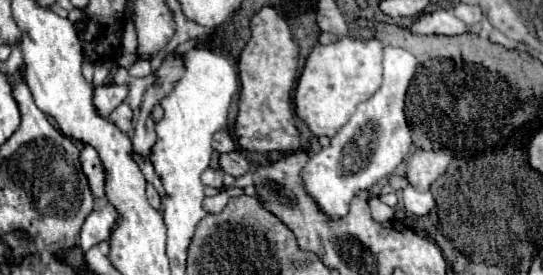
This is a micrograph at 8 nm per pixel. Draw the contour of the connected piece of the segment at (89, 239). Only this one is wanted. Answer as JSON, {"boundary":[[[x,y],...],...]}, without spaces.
{"boundary":[[[106,205],[102,211],[92,211],[82,225],[82,233],[80,233],[82,251],[88,251],[92,245],[100,241],[108,241],[110,231],[116,223],[116,217],[118,215],[112,205]]]}

